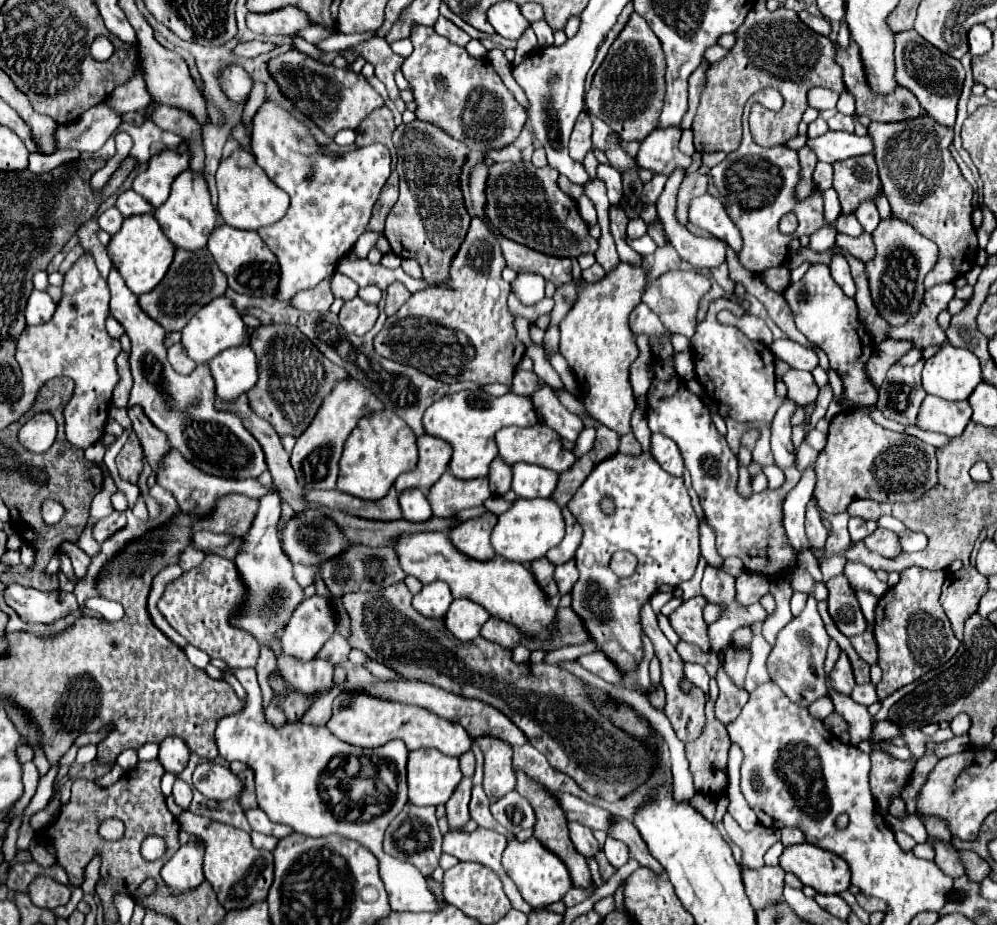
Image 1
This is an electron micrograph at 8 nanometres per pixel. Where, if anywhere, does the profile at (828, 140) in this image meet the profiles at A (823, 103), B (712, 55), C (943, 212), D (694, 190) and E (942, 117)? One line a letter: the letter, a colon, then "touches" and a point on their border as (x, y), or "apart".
A: apart
B: apart
C: touches (873, 142)
D: apart
E: apart

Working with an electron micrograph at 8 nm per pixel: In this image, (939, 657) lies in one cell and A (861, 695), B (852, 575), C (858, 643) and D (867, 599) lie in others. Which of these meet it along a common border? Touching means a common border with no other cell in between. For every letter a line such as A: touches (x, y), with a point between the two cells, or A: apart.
A: touches (877, 692)
B: touches (883, 593)
C: touches (876, 645)
D: touches (875, 614)

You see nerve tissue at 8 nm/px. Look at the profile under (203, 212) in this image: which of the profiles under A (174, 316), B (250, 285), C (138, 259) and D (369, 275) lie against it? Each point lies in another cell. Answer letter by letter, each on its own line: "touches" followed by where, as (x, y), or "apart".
A: touches (189, 249)
B: touches (208, 236)
C: touches (163, 231)
D: apart

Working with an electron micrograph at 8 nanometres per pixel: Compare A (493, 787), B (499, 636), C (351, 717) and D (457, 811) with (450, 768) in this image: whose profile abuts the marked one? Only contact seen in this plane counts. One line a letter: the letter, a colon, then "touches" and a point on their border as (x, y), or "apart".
A: apart
B: apart
C: touches (436, 749)
D: touches (453, 791)

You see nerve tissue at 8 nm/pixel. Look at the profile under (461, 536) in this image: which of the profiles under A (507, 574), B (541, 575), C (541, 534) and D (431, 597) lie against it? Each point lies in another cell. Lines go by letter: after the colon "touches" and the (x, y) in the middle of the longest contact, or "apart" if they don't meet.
A: touches (467, 553)
B: apart
C: touches (491, 533)
D: apart

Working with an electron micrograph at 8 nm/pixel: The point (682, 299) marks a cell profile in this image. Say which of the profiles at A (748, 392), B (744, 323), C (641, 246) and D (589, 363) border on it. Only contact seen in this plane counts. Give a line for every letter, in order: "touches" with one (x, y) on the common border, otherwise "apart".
A: touches (694, 332)
B: apart
C: apart
D: touches (644, 292)

